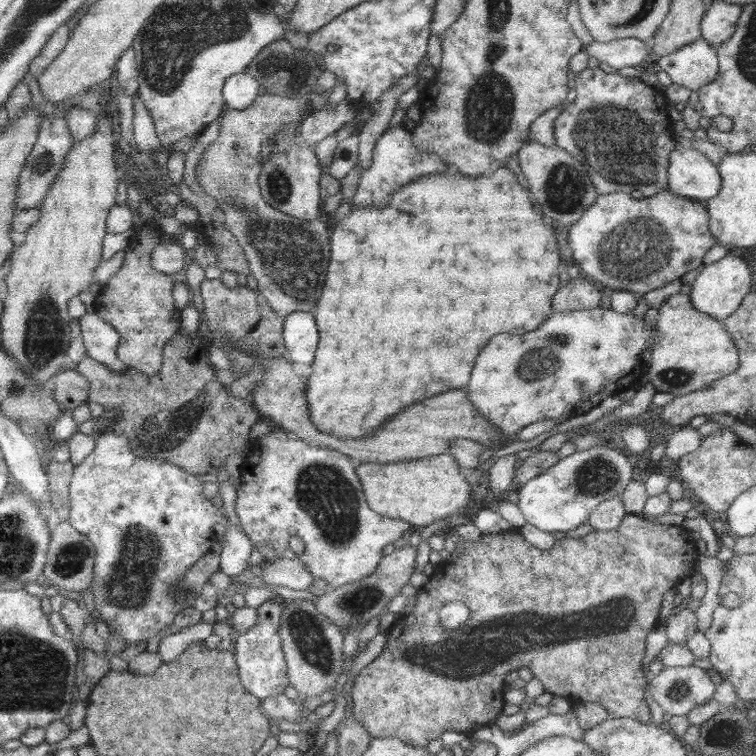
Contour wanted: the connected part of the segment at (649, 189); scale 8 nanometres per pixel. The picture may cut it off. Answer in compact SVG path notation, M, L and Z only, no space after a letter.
M604 66L595 69L586 67L572 77L576 81L576 96L574 102L566 102L566 108L561 110L553 123L555 144L586 168L598 194L640 192L640 196L652 196L668 190L669 157L677 140L669 119L667 97L639 78L612 73Z

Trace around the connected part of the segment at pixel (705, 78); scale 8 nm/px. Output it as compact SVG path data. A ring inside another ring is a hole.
M702 37L680 47L676 52L657 58L656 61L669 74L674 84L685 86L690 91L698 91L718 75L716 48Z

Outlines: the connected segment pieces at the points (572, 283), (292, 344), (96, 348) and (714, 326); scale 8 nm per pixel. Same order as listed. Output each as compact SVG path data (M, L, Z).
M585 276L571 279L552 299L552 313L586 310L600 306L601 287Z
M291 312L285 316L283 341L286 357L292 362L311 365L319 338L319 330L317 324L314 324L312 314L308 312Z
M85 313L80 318L82 342L86 354L92 360L98 360L112 373L122 373L127 366L117 357L120 336L110 324L104 322L96 313Z
M688 294L668 296L658 308L656 328L658 335L650 350L651 365L646 374L657 391L682 396L731 374L740 365L738 348L730 332L726 332L726 326L722 321L698 312Z

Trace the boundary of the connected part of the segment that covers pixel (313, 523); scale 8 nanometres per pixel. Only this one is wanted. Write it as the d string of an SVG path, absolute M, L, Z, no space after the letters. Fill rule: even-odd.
M272 426L270 433L254 440L251 451L244 458L241 472L242 483L236 489L234 512L253 547L260 550L266 561L298 558L306 571L309 571L313 578L323 578L330 590L374 574L382 560L384 546L393 544L412 526L405 520L382 516L370 510L364 496L364 488L358 476L354 474L356 468L350 462L349 456L338 450L309 444L277 427ZM291 536L298 536L304 541L302 554L292 553L289 546Z

